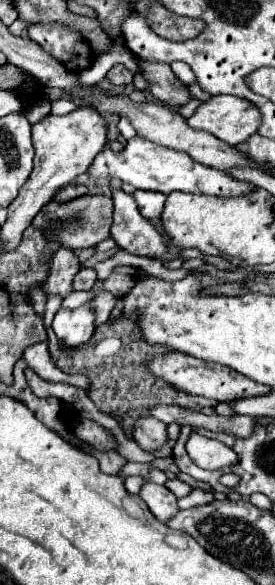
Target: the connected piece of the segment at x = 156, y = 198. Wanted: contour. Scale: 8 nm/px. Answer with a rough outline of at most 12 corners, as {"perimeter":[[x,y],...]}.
{"perimeter":[[134,191],[140,213],[152,221],[160,217],[166,195]]}

